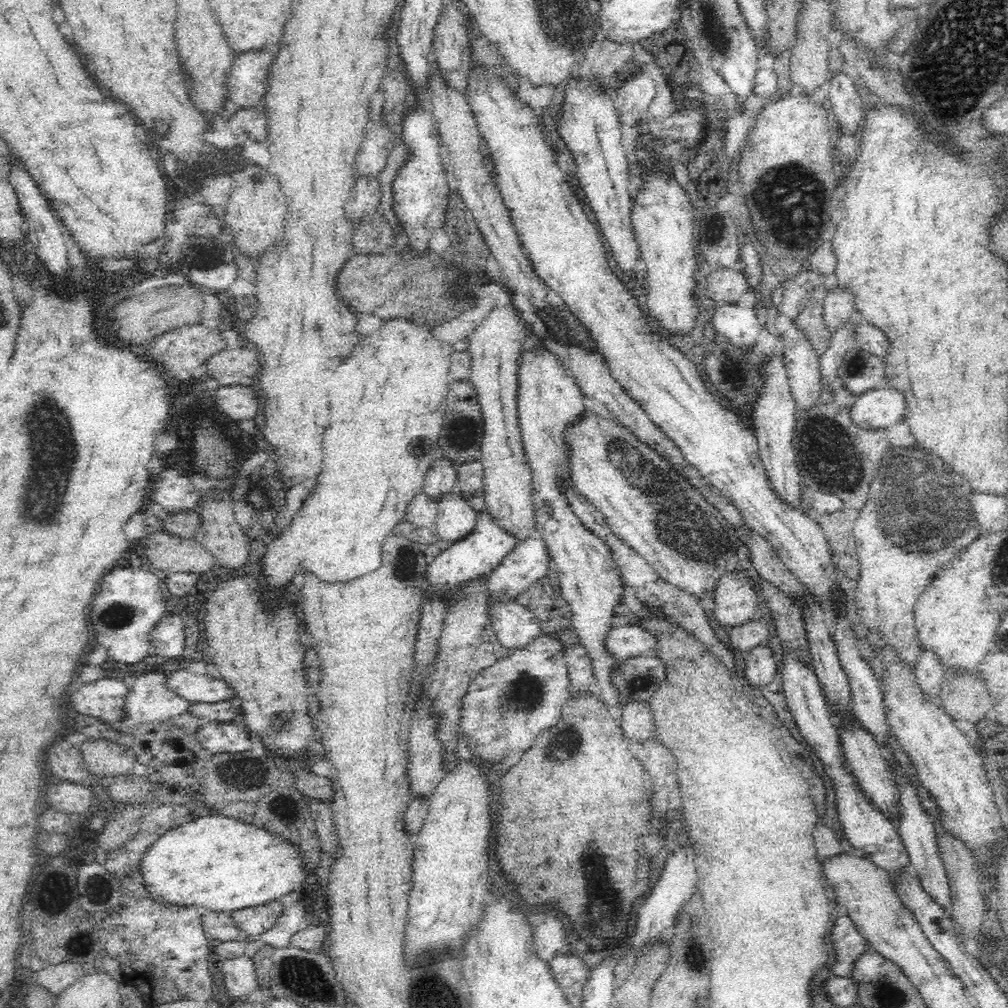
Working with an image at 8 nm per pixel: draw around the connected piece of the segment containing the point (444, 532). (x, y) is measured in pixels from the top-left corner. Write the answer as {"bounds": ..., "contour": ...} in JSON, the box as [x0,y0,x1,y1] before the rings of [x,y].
{"bounds":[412,490,476,543],"contour":[[[458,490],[440,496],[438,500],[438,514],[434,528],[415,528],[412,538],[417,542],[434,542],[436,538],[451,543],[464,538],[476,528],[476,510],[469,504],[469,500]]]}

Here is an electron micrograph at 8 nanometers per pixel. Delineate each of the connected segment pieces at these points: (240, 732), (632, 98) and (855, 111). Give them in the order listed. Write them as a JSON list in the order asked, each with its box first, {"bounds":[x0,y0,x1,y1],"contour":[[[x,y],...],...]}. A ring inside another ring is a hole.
[{"bounds":[196,721,252,755],"contour":[[[202,721],[196,736],[207,755],[252,750],[252,735],[240,721]]]},{"bounds":[613,72,656,126],"contour":[[[640,72],[634,77],[617,91],[617,99],[613,101],[619,121],[626,126],[637,126],[656,96],[656,84],[650,76]]]},{"bounds":[826,70,863,135],"contour":[[[842,70],[832,74],[829,83],[830,94],[826,101],[832,102],[832,110],[836,118],[842,122],[846,135],[854,135],[852,132],[858,130],[860,120],[863,120],[862,97],[854,84],[854,80],[844,74]]]}]

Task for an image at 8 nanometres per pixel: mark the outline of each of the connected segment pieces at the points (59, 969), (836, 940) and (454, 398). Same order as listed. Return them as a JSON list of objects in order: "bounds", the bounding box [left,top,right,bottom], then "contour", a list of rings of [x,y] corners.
[{"bounds":[36,961,84,995],"contour":[[[68,961],[58,964],[46,964],[36,973],[36,983],[46,986],[53,994],[60,995],[68,986],[72,986],[76,979],[84,975],[82,963]]]},{"bounds":[826,915,871,976],"contour":[[[850,915],[836,918],[830,939],[836,949],[836,962],[829,967],[826,975],[851,976],[858,958],[871,950],[870,943],[858,932]]]},{"bounds":[436,379,484,462],"contour":[[[470,379],[452,381],[452,391],[448,396],[448,410],[445,412],[444,426],[436,444],[440,447],[440,455],[450,457],[454,462],[464,462],[470,457],[478,457],[484,435],[484,417],[480,410],[474,383]]]}]

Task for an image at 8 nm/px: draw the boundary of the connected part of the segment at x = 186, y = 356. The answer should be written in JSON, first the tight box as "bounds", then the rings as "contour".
{"bounds":[144,322,226,381],"contour":[[[194,322],[155,336],[145,344],[144,348],[146,349],[144,358],[151,357],[150,360],[162,363],[164,369],[166,369],[166,373],[171,378],[184,381],[191,378],[194,370],[201,364],[205,364],[206,359],[210,358],[211,354],[222,350],[222,348],[226,348],[226,340],[224,340],[224,336],[222,336],[222,332],[218,328]]]}

